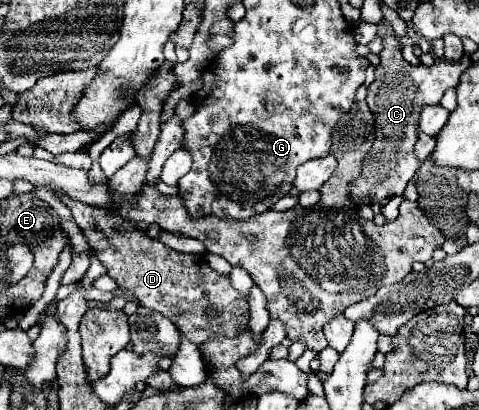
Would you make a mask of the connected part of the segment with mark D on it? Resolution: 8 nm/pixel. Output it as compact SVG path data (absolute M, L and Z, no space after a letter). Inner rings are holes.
M52 186L46 188L52 190L56 198L70 208L76 224L88 238L98 260L108 268L108 274L118 282L118 286L132 292L140 304L168 316L176 324L176 328L184 330L194 344L200 346L216 334L234 336L236 332L248 328L250 314L246 298L230 284L228 276L222 276L208 266L204 254L198 256L176 252L170 246L152 240L144 230L138 230L132 222L124 224L124 232L116 232L116 224L120 224L118 214L106 212L104 208L88 206L84 202L74 202L70 196L64 196L64 192ZM212 304L222 314L222 320L218 320L218 324L210 322L204 316L204 308Z

